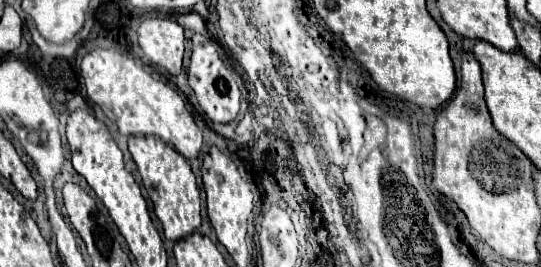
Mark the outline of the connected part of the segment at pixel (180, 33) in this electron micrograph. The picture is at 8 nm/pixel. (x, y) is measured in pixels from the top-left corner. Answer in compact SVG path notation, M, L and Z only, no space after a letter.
M148 19L138 27L138 43L144 55L166 69L170 75L182 71L184 57L184 29L170 19Z

